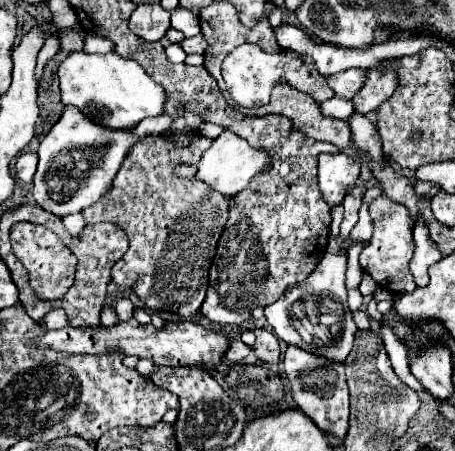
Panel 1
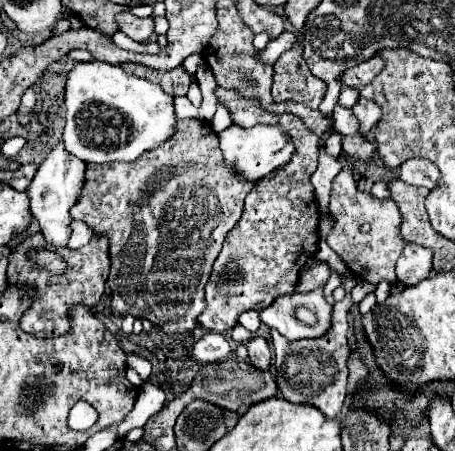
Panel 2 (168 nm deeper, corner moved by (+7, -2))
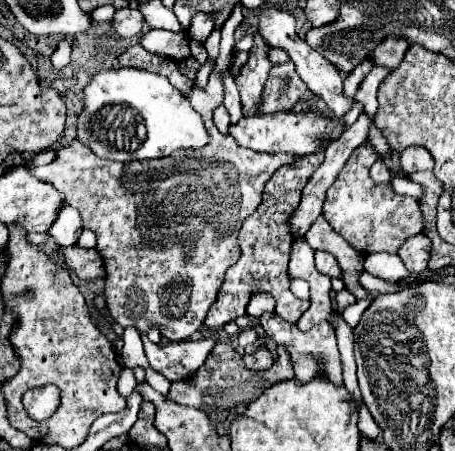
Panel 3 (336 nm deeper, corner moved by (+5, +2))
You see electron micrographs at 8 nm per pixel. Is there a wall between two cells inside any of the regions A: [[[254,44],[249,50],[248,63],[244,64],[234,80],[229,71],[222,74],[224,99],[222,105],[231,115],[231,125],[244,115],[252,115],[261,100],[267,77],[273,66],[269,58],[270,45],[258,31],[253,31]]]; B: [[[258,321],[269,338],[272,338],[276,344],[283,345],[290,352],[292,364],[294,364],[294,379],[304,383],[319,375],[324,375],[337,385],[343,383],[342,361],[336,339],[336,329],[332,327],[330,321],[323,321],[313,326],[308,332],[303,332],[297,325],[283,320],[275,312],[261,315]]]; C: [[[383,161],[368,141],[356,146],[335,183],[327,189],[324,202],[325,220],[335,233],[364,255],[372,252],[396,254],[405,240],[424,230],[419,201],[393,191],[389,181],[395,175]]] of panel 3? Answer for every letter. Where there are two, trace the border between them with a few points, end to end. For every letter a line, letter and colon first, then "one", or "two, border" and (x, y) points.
A: two, border (235, 80), (239, 97), (244, 114)
B: one
C: two, border (379, 159), (370, 166), (369, 175), (379, 183), (388, 183)

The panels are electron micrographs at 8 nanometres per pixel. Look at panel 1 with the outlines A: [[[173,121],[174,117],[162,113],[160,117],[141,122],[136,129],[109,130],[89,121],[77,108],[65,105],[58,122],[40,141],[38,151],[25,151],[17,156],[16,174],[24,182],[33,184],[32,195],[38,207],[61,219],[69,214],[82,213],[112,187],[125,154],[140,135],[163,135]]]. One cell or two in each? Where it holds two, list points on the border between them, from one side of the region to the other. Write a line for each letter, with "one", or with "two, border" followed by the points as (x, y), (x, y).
A: two, border (35, 152), (37, 164), (31, 182)

